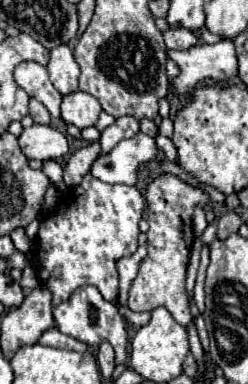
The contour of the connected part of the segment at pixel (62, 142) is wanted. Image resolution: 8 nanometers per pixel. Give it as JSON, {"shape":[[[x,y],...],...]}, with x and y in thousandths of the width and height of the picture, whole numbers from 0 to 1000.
{"shape":[[[149,326],[93,336],[77,352],[85,393],[109,414],[238,414],[270,404],[270,362],[262,352],[198,326]]]}

